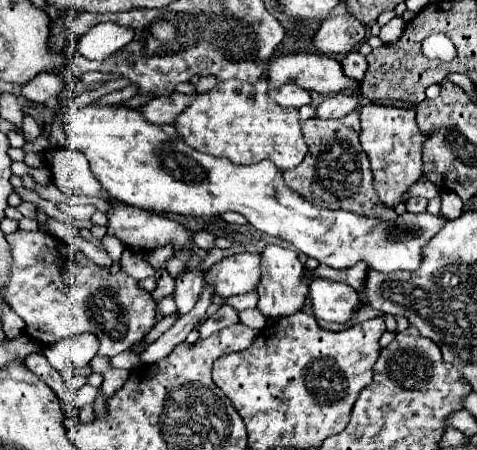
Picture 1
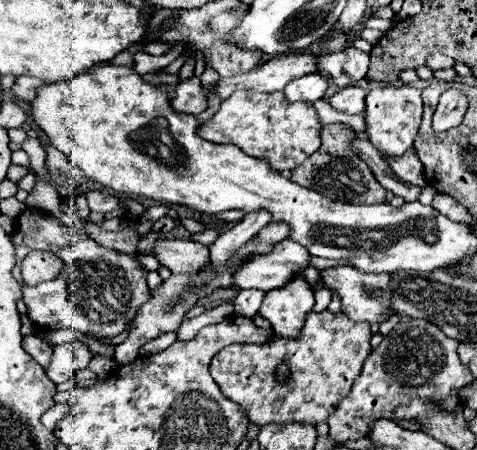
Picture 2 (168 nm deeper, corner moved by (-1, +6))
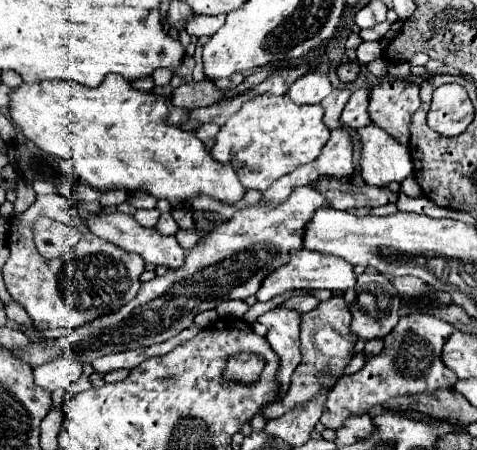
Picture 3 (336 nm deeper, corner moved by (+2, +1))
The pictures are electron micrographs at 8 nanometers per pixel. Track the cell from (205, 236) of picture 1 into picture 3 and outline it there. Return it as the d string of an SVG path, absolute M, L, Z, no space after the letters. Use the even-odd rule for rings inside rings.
M176 207L176 209L172 209L172 217L180 225L180 229L194 229L192 209L188 209L188 207Z

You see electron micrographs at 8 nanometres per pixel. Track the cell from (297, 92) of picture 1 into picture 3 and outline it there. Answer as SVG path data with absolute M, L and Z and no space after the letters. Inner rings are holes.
M310 71L302 75L298 81L294 81L294 85L290 85L286 95L298 105L306 105L306 103L320 103L330 93L332 93L332 87L328 77Z

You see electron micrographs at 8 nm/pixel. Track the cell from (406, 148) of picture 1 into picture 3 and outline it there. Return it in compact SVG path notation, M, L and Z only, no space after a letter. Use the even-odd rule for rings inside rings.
M380 81L370 91L368 113L374 125L392 135L398 143L410 141L410 117L418 111L418 85L408 81Z

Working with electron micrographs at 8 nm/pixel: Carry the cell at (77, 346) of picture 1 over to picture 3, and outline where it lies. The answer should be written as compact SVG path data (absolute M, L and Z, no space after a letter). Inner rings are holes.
M58 357L34 369L36 385L48 391L68 389L80 375L82 375L82 365L78 365L78 361L66 361L66 357Z

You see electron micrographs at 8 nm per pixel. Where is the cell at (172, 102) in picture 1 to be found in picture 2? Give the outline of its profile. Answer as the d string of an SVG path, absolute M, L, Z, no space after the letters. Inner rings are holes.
M191 76L177 86L171 106L177 112L185 112L185 114L193 114L193 116L201 114L207 108L207 96L201 90L199 76Z

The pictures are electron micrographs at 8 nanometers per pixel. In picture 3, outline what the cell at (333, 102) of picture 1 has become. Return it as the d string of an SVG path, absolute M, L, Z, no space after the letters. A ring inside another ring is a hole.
M356 89L350 95L350 99L348 99L348 103L342 111L342 123L350 129L358 129L358 127L368 125L370 117L368 117L366 107L368 107L368 91L366 89Z

